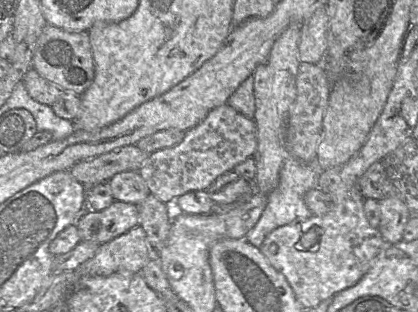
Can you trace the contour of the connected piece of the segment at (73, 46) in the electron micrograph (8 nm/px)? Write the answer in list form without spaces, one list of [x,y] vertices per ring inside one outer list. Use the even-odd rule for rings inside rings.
[[[47,23],[38,37],[32,67],[65,92],[83,94],[94,80],[95,66],[88,31],[70,32]]]

